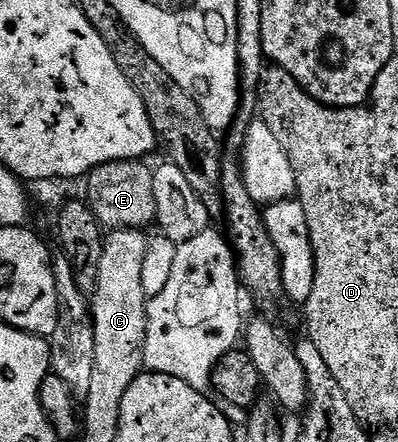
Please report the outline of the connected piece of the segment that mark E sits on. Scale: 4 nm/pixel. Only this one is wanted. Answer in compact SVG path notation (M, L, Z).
M115 161L102 164L87 176L88 197L92 213L100 221L103 228L139 229L156 221L157 209L154 196L153 168L144 161Z

